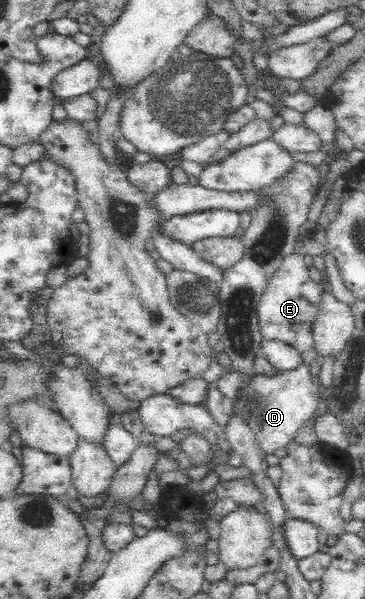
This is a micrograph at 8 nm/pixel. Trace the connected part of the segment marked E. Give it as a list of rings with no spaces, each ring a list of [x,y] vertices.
[[[286,255],[280,267],[266,279],[266,287],[262,290],[256,307],[262,342],[266,339],[280,340],[292,345],[300,353],[314,348],[311,325],[323,290],[318,283],[310,279],[308,269],[304,256]]]

